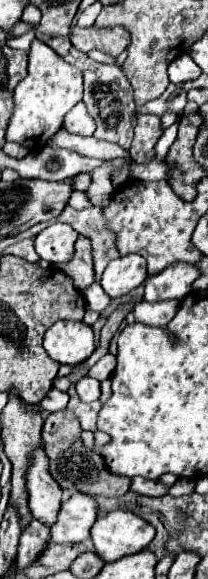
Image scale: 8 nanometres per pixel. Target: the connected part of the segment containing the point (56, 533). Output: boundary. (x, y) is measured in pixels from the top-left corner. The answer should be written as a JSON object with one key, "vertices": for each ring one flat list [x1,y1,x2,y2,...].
{"vertices":[[77,492,61,504,59,518,55,526,51,526,51,540,59,544,83,542,89,538,89,530,95,520,97,520,95,498]]}

